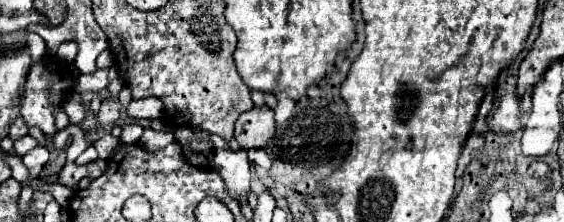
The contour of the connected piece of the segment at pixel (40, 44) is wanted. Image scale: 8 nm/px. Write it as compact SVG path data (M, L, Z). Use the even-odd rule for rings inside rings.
M35 33L27 34L27 46L33 62L42 61L48 50L44 40Z

